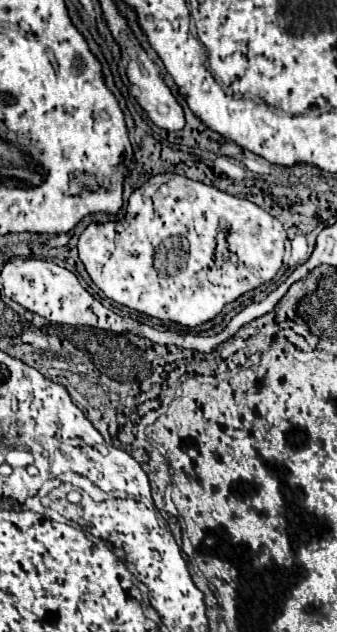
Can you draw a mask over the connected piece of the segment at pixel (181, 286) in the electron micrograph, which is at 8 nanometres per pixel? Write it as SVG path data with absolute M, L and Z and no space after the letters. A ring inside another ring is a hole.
M158 174L158 176L152 176L150 180L146 180L140 188L136 188L130 198L128 198L128 206L126 206L126 214L124 218L116 220L116 222L92 222L86 226L86 230L80 234L80 240L78 240L78 252L80 252L80 260L84 262L90 278L94 280L94 284L108 296L112 298L114 302L118 304L124 304L132 310L138 310L138 312L144 312L148 316L154 316L154 318L160 318L160 320L172 320L172 322L178 322L182 326L188 326L188 328L194 328L194 326L200 326L208 320L212 320L216 314L220 314L220 310L228 304L228 302L234 302L236 298L240 298L242 294L258 288L260 284L266 284L270 282L276 272L280 270L282 266L282 256L284 256L284 242L286 242L286 232L282 228L282 224L270 216L266 210L262 210L260 206L248 202L248 200L242 200L242 198L236 198L236 196L230 196L226 192L220 192L212 186L206 186L202 182L194 182L194 180L188 180L186 176L178 176L178 174Z

